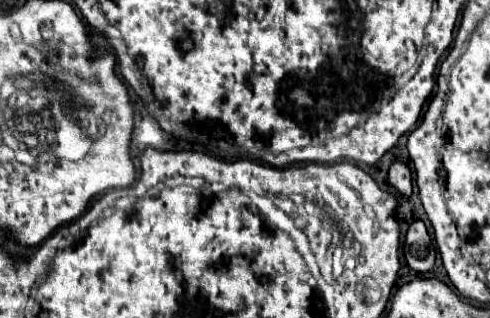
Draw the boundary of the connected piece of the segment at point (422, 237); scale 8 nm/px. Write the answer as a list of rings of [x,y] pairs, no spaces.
[[[414,221],[408,227],[406,239],[404,239],[404,259],[410,265],[410,269],[424,273],[434,267],[436,261],[436,249],[434,243],[426,231],[424,221]]]

